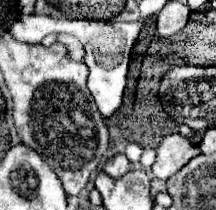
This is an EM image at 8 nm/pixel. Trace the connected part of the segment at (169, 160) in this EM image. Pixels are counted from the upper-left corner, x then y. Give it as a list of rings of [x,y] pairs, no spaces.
[[[170,134],[162,140],[162,144],[156,150],[156,162],[152,164],[152,174],[156,178],[166,180],[198,154],[200,154],[198,146],[192,146],[180,134]]]

